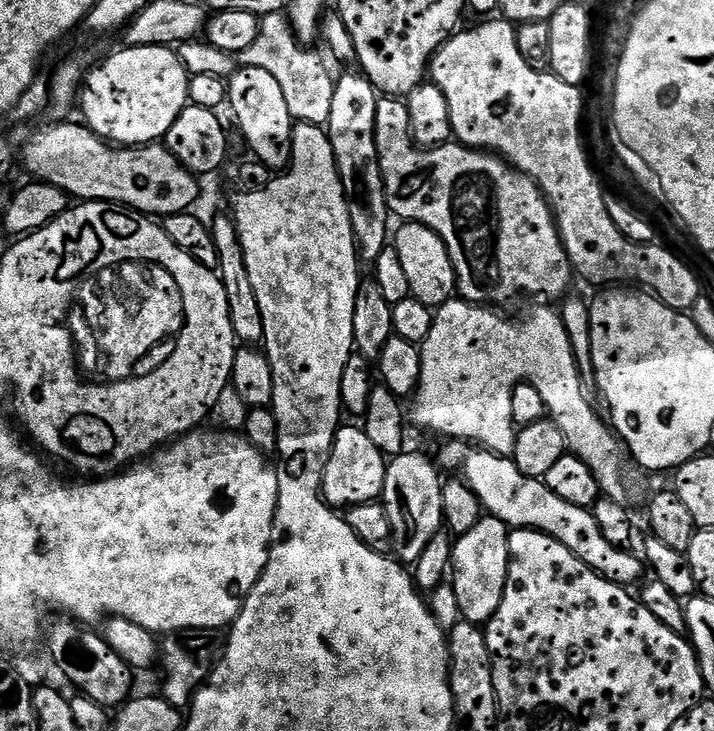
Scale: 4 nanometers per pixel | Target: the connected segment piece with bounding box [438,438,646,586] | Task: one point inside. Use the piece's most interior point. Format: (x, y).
(519, 501)

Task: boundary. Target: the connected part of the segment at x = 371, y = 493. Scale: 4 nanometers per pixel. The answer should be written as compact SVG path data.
M342 426L336 431L334 446L324 471L324 501L337 510L347 510L363 504L375 504L383 497L386 486L388 460L384 453L370 442L363 427L348 428Z

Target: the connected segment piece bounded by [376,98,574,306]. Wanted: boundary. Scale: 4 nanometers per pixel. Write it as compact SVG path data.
M380 98L377 102L376 120L376 142L377 154L380 159L381 174L385 184L385 194L388 200L388 210L393 217L401 216L399 219L414 224L424 224L430 230L434 230L442 238L446 250L450 254L450 262L456 271L456 286L459 295L470 304L481 306L500 306L496 304L508 304L515 296L525 292L528 296L557 296L563 298L569 295L568 288L574 281L572 263L564 249L564 243L560 237L560 229L556 227L556 217L552 215L552 206L548 203L547 196L532 179L518 168L513 168L507 160L487 150L469 148L459 142L437 144L435 146L418 146L412 134L412 119L408 113L408 105L400 98Z

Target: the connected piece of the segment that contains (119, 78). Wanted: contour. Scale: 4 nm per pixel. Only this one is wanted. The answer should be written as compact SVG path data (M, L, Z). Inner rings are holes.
M144 44L125 47L104 65L101 63L87 73L82 89L83 119L101 140L116 146L143 146L163 141L178 114L190 103L190 74L171 47Z

